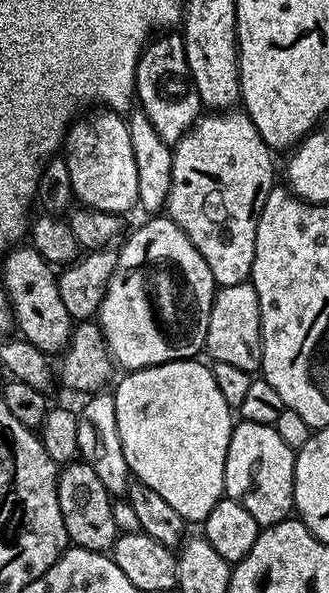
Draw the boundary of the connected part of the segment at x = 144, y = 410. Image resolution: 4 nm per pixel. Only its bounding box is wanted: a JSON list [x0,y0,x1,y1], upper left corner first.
[112,360,236,524]

